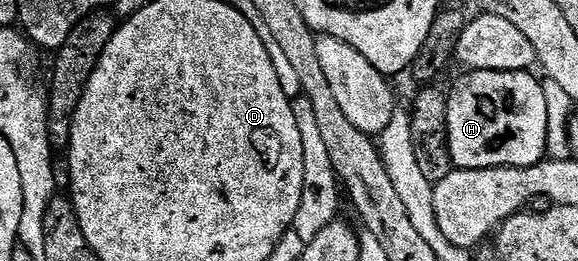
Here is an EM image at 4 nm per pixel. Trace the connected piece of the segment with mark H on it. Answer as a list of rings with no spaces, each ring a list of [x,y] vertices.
[[[492,70],[467,71],[454,84],[454,89],[449,89],[446,97],[448,106],[448,146],[450,147],[450,157],[455,168],[527,168],[533,164],[541,164],[547,155],[546,139],[548,138],[548,111],[547,103],[544,100],[544,90],[542,80],[534,77],[533,71],[522,72],[493,72]]]

